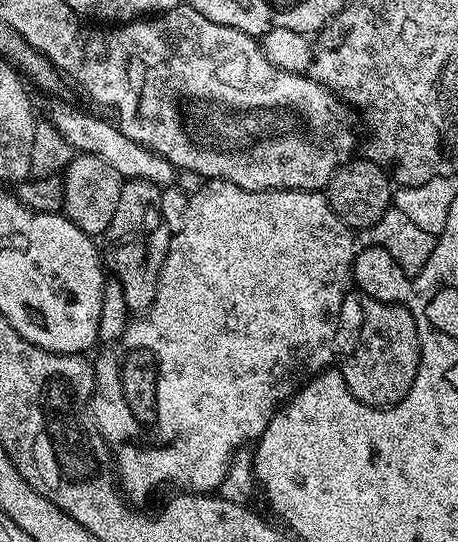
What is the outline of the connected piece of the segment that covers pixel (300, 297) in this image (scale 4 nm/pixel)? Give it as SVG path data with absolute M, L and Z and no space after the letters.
M208 179L188 198L186 223L172 234L172 242L160 272L160 286L154 303L143 315L129 320L126 331L94 357L96 389L92 393L90 412L100 434L114 451L114 472L127 500L144 501L159 485L177 485L175 488L190 493L210 493L228 477L232 456L239 445L255 442L264 434L272 416L288 398L318 373L333 364L332 340L340 321L340 308L352 281L352 261L358 252L358 241L338 215L328 206L327 196L307 189L263 189L250 191L229 181Z

